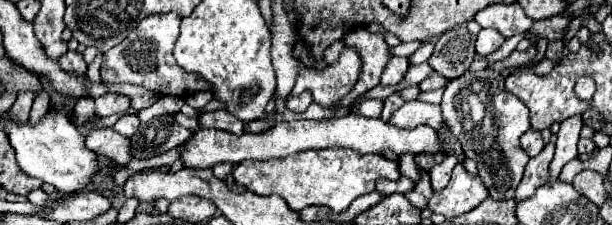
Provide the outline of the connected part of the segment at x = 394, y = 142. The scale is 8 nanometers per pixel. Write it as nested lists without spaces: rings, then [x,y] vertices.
[[[351,112],[341,118],[331,120],[297,120],[297,122],[277,122],[269,132],[263,134],[229,134],[221,130],[199,130],[185,144],[181,160],[187,168],[211,168],[217,162],[239,164],[243,160],[269,160],[289,154],[297,154],[313,148],[353,148],[361,154],[375,154],[379,150],[393,150],[399,156],[403,152],[421,154],[421,152],[441,152],[443,144],[439,134],[429,126],[417,126],[413,130],[403,130],[383,122],[381,118],[365,118],[359,112]]]

